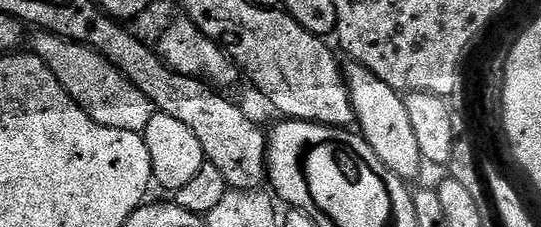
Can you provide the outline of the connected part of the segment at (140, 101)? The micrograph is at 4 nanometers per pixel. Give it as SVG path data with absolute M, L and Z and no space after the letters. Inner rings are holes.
M46 32L36 35L30 49L49 64L65 92L69 92L71 99L97 124L105 128L121 128L125 132L141 132L147 127L153 113L150 100L108 58L103 58L82 42L71 42L68 38Z

